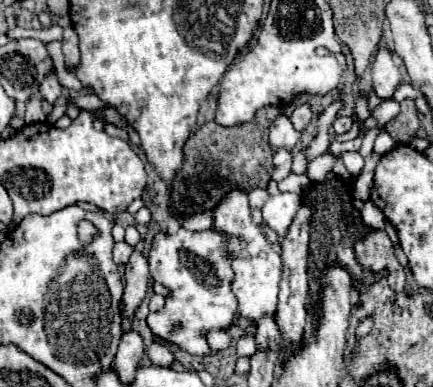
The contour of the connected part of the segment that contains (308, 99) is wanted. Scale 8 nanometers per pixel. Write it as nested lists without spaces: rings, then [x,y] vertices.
[[[332,90],[330,94],[326,94],[326,96],[310,96],[310,94],[304,94],[304,96],[296,96],[294,98],[294,102],[292,104],[288,104],[286,108],[284,108],[284,114],[286,116],[290,116],[300,104],[308,104],[310,108],[312,108],[312,112],[314,112],[314,116],[318,116],[318,114],[322,114],[334,100],[338,100],[338,96],[340,96],[340,92],[338,90]]]

